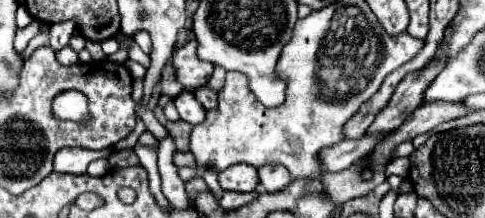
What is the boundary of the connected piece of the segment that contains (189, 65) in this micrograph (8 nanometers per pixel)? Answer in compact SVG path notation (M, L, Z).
M188 41L184 45L178 45L172 55L172 67L176 71L178 83L186 89L196 89L204 83L208 83L214 65L200 61L196 57L196 41Z

